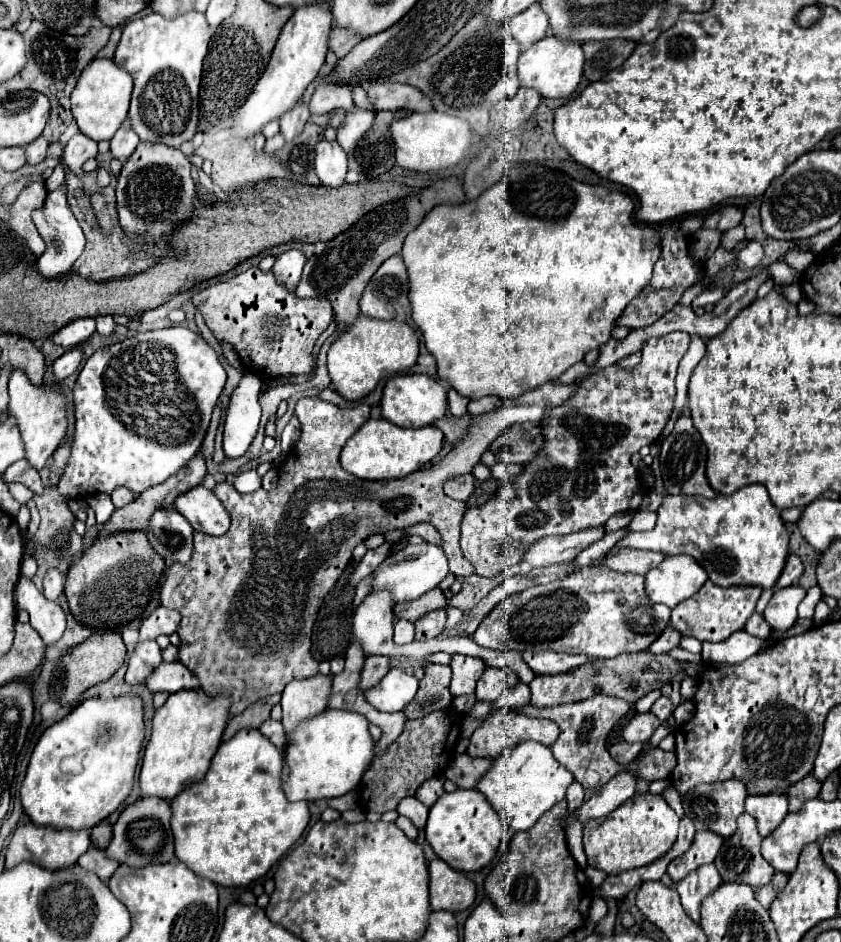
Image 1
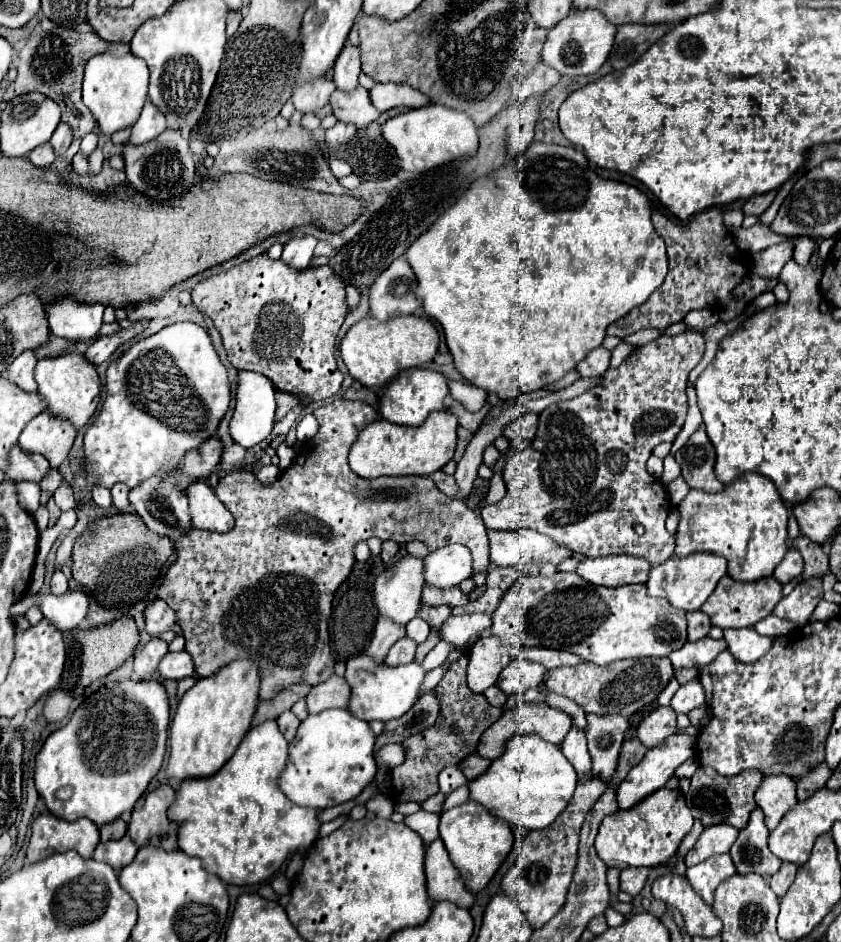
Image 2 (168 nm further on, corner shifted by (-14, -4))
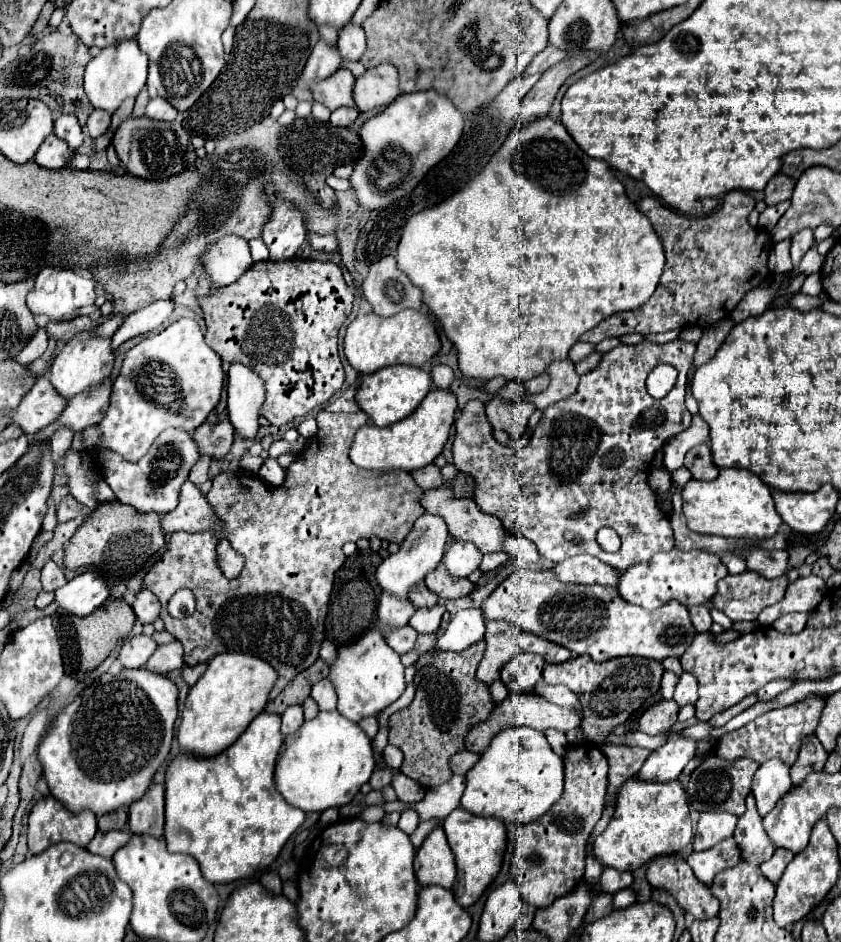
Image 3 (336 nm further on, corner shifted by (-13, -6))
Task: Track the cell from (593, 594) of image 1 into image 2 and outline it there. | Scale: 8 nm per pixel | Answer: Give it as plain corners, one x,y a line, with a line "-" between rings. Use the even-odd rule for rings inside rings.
556,571
550,577
522,575
500,599
500,605
492,613
490,631
508,645
522,647
552,647
576,653
584,661
596,665
608,665
616,659
628,657
668,657
680,649
686,639
686,615
672,607
666,599
652,599
646,595
644,585
622,585
622,587
596,587
590,589
584,579
576,573

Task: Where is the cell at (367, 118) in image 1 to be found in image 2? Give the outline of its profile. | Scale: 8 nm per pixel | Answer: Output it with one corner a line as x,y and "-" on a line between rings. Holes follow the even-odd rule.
360,85
350,93
336,89
330,95
328,103
330,103
336,119
346,121
346,123
356,123
358,129
366,127
368,123
372,123
374,119
380,117
380,111
376,111
376,107
372,107
372,103
368,99
368,91

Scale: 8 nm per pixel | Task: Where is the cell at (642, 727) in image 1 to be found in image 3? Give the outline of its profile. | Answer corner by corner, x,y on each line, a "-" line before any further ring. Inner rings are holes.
661,701
647,709
639,719
639,731
647,735
659,735
667,733
677,723
677,711
679,707
675,701

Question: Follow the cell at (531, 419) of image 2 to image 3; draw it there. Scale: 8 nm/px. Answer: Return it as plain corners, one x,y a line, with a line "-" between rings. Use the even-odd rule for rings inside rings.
493,397
487,405
487,419
493,425
493,429
507,431
513,439
517,439
529,423
529,417
533,415
533,405
525,401
517,403
503,403
499,397

